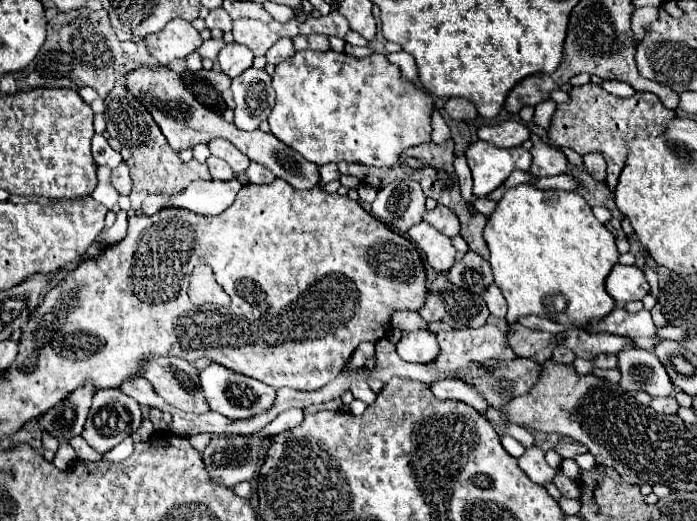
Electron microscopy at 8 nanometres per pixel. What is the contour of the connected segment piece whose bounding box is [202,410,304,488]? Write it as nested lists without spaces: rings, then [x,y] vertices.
[[[284,410],[268,426],[264,426],[262,430],[258,430],[250,436],[240,436],[240,434],[212,436],[210,444],[202,452],[202,460],[204,460],[204,468],[206,468],[208,476],[214,480],[214,484],[226,486],[226,488],[234,488],[240,482],[250,482],[258,474],[258,468],[262,468],[262,462],[266,456],[266,446],[268,446],[270,438],[288,428],[298,426],[302,420],[304,420],[302,410]]]

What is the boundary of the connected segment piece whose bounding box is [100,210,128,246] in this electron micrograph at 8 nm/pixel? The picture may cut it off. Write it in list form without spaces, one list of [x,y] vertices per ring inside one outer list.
[[[120,210],[120,212],[116,214],[114,226],[110,226],[110,228],[106,228],[106,230],[104,230],[104,238],[100,240],[100,244],[102,244],[102,246],[110,246],[110,244],[120,242],[120,240],[126,236],[126,226],[128,226],[126,212],[124,212],[124,210]]]

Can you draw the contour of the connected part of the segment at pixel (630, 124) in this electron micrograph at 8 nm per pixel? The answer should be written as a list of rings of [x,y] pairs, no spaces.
[[[586,84],[586,86],[576,86],[570,92],[570,102],[558,104],[554,116],[552,116],[552,126],[548,130],[550,142],[558,148],[574,148],[580,154],[590,154],[590,152],[600,152],[604,154],[608,162],[608,178],[606,186],[610,190],[616,188],[618,176],[626,164],[628,156],[628,142],[642,136],[648,138],[658,136],[666,130],[670,118],[674,118],[676,112],[666,108],[658,96],[650,92],[638,92],[632,98],[620,98],[614,94],[608,94],[602,86],[598,84]]]

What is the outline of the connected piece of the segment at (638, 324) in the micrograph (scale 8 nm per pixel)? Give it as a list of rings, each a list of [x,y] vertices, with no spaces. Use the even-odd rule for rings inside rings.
[[[614,308],[604,320],[594,322],[590,326],[590,332],[610,332],[616,336],[626,336],[636,344],[636,348],[648,352],[654,352],[654,344],[660,344],[664,340],[656,334],[648,310],[630,314],[624,308]]]

